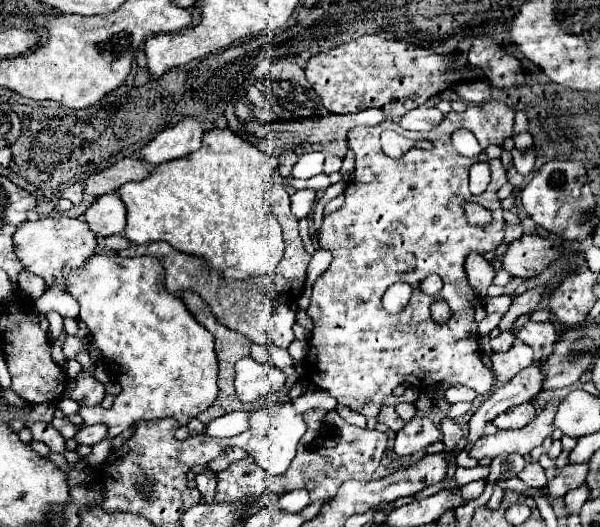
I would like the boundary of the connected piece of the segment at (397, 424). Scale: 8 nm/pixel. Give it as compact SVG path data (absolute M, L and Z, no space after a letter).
M382 406L380 414L378 414L378 422L386 424L386 426L388 426L390 430L394 430L394 432L398 432L398 430L404 426L404 420L398 418L394 406Z

